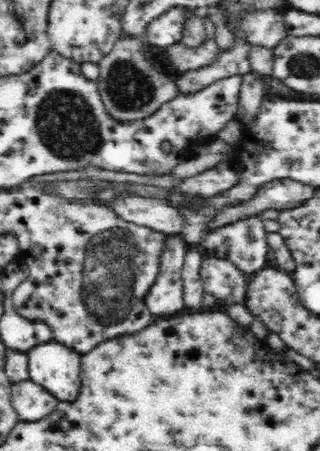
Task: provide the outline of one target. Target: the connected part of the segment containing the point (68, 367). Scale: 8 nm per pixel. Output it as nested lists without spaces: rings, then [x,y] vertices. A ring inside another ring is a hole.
[[[56,340],[27,353],[30,381],[43,386],[60,402],[76,400],[81,390],[81,355]]]

